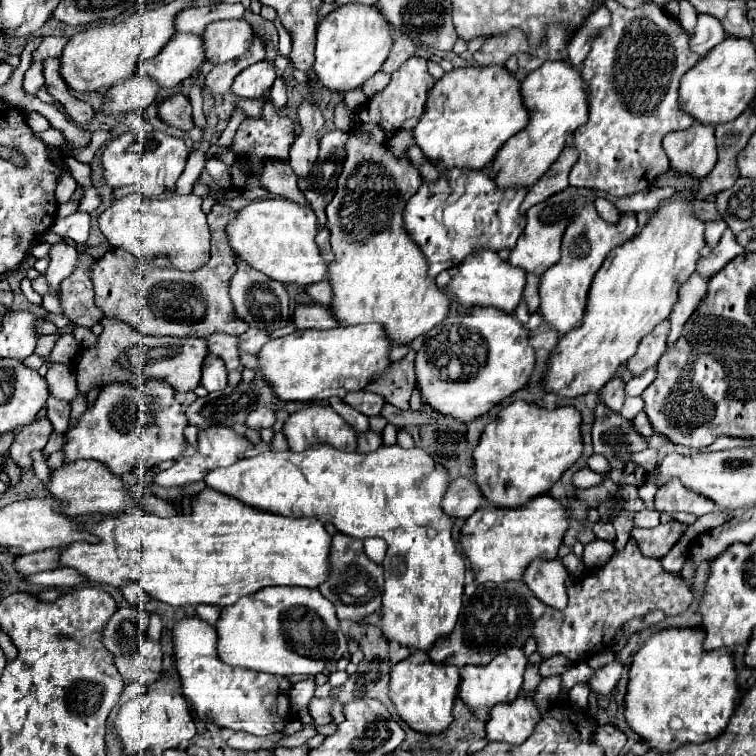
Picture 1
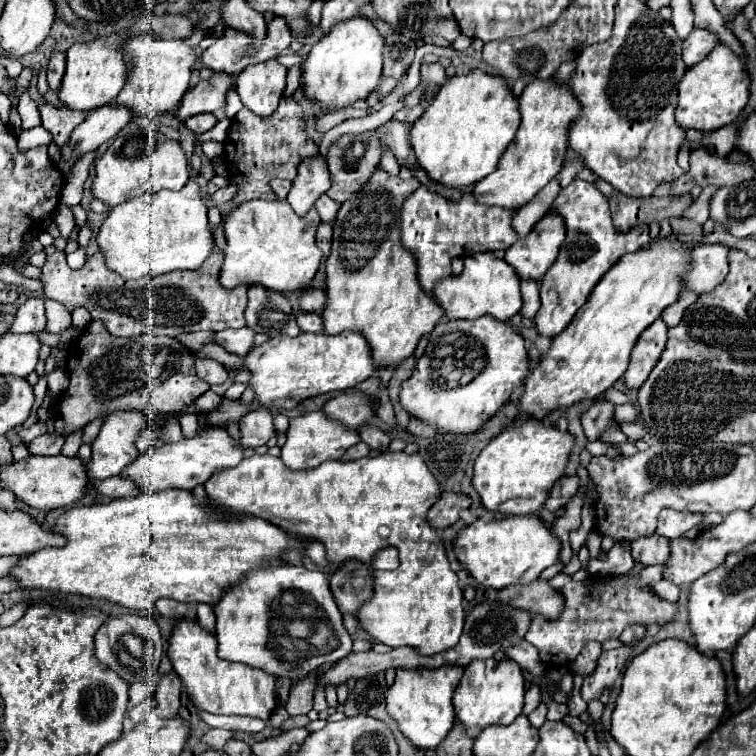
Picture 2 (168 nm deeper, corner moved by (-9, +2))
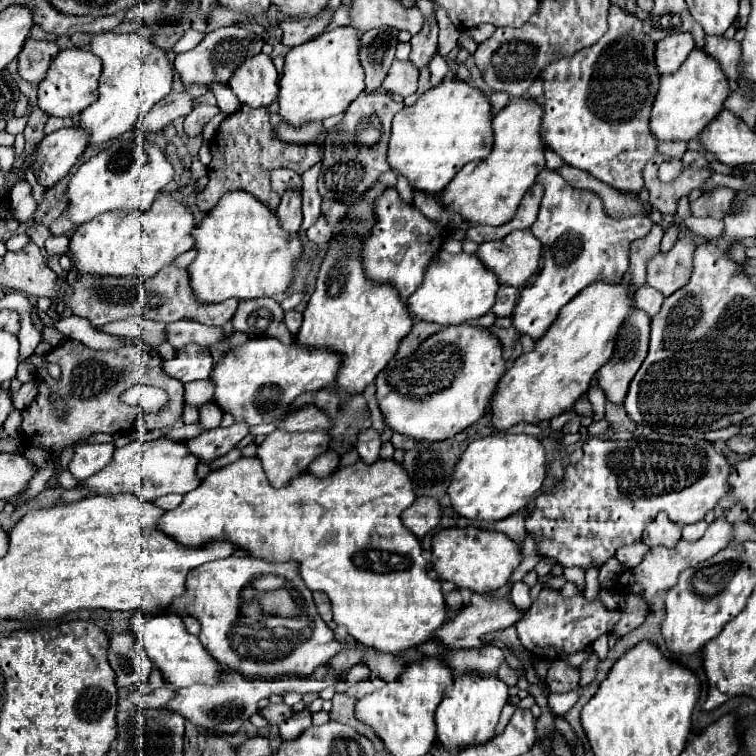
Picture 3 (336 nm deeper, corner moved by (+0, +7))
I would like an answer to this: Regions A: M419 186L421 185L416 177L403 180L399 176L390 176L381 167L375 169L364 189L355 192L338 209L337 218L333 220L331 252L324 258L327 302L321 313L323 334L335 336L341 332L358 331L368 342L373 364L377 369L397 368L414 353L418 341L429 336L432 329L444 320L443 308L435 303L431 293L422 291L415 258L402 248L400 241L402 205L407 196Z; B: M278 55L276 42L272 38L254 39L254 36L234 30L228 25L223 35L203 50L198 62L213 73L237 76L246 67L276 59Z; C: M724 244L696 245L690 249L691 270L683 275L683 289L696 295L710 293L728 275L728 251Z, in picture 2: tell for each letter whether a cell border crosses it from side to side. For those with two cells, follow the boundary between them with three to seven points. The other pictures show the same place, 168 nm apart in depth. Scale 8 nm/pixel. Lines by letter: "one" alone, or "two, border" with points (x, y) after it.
A: one
B: one
C: one

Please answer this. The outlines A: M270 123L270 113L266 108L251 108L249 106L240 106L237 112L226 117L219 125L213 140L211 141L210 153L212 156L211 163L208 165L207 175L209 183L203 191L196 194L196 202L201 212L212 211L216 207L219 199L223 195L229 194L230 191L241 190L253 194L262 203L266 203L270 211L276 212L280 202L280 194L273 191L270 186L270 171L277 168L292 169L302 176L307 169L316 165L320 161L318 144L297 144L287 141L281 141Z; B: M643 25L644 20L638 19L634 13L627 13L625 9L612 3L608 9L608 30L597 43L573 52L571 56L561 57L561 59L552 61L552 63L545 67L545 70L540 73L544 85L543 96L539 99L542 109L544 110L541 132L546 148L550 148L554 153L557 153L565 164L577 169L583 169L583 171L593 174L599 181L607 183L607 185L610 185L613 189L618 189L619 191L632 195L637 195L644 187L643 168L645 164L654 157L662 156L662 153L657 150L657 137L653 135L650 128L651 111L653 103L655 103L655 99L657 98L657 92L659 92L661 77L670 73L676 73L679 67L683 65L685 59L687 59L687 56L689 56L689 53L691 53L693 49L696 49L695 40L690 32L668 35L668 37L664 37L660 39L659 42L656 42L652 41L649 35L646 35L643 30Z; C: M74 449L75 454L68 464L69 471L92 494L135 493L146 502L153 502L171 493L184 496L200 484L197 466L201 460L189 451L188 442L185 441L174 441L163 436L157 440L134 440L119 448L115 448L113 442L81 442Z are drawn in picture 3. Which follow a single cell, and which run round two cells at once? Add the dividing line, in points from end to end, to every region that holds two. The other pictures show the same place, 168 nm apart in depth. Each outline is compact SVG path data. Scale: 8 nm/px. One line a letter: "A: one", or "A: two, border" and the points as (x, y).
A: one
B: two, border (656, 42), (655, 63), (661, 76)
C: two, border (116, 448), (112, 458), (102, 469), (81, 483)

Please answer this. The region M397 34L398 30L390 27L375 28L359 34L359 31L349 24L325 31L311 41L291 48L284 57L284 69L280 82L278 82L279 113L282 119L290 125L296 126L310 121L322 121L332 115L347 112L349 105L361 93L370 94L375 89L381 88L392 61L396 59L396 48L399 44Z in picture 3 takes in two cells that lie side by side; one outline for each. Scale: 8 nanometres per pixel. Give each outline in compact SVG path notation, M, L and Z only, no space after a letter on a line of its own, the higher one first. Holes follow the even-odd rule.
M349 24L325 31L288 51L278 82L279 113L285 122L298 126L347 112L349 105L365 92L366 76L359 55L360 38L359 31Z
M390 27L375 28L361 34L359 50L361 66L365 70L365 92L370 94L381 84L396 59L398 30Z

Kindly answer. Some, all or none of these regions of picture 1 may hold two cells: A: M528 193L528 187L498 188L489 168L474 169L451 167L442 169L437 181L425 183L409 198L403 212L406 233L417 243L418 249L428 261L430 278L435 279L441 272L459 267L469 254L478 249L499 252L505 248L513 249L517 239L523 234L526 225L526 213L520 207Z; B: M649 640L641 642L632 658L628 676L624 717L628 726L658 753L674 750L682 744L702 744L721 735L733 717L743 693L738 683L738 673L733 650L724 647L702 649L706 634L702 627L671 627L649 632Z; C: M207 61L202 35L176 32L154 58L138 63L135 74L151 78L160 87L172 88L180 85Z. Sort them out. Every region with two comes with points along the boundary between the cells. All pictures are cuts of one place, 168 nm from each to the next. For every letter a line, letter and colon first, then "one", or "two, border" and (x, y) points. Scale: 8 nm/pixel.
A: one
B: one
C: one

